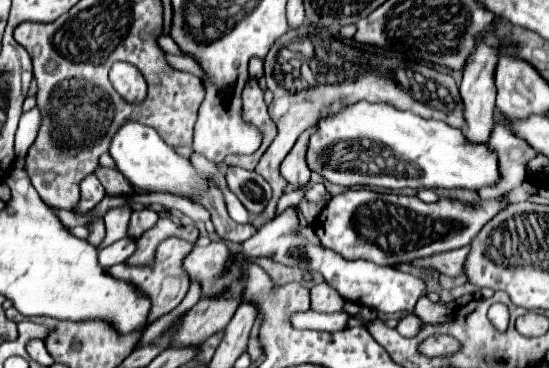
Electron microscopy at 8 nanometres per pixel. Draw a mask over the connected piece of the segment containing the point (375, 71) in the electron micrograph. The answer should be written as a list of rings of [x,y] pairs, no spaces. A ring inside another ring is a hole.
[[[303,28],[299,32],[289,32],[283,36],[283,40],[287,40],[287,42],[285,44],[275,42],[273,48],[269,50],[269,54],[265,56],[265,80],[267,80],[267,88],[273,92],[273,102],[269,104],[269,116],[277,124],[279,134],[275,136],[275,140],[271,142],[271,148],[263,154],[263,158],[259,160],[259,164],[255,168],[273,186],[273,200],[269,202],[265,212],[253,220],[253,226],[257,226],[257,228],[267,224],[275,216],[277,200],[283,194],[283,188],[287,184],[279,176],[279,164],[289,154],[289,150],[293,148],[299,134],[305,128],[313,126],[317,120],[321,120],[321,116],[329,116],[329,112],[341,112],[341,108],[347,108],[349,104],[357,104],[357,102],[365,100],[371,104],[377,104],[377,102],[393,104],[397,110],[409,110],[409,112],[419,114],[421,118],[435,118],[435,120],[447,122],[453,128],[465,128],[465,106],[461,104],[459,86],[455,86],[455,82],[447,74],[439,74],[435,70],[425,70],[423,78],[427,80],[427,84],[423,82],[423,86],[431,86],[431,88],[435,88],[435,92],[429,92],[423,100],[421,98],[417,100],[409,88],[405,88],[397,82],[397,78],[395,78],[397,64],[391,60],[365,58],[365,56],[341,46],[339,42],[325,44],[325,40],[321,40],[321,34],[315,28]],[[305,40],[315,40],[313,56],[305,56]],[[443,88],[451,88],[449,90],[451,102],[433,102],[433,100],[441,100],[439,90],[443,90]]]

